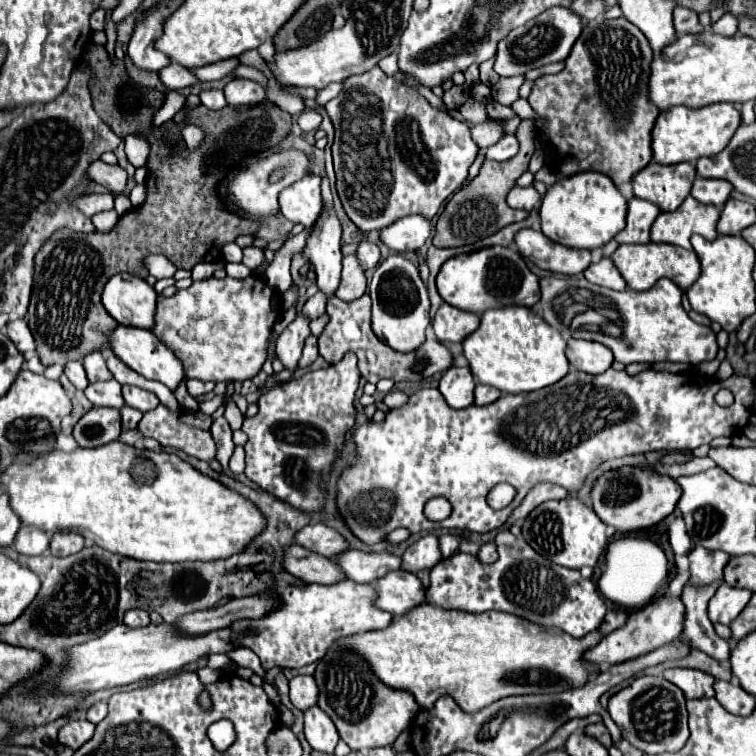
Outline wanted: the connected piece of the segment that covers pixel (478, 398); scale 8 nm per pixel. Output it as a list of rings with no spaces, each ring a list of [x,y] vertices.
[[[477,385],[475,387],[475,405],[489,405],[501,397],[501,391],[489,385]]]

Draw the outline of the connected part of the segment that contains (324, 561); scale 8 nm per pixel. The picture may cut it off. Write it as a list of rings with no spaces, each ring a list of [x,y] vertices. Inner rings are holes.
[[[291,545],[285,551],[285,571],[295,575],[297,579],[305,583],[325,583],[333,585],[337,581],[345,579],[345,573],[333,565],[331,559],[321,557],[319,553],[313,553],[301,545]]]

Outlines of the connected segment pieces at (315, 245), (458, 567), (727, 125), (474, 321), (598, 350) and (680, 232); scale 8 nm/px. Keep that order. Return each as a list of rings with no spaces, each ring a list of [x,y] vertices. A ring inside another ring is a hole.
[[[333,209],[321,211],[321,217],[315,221],[311,235],[301,251],[303,257],[315,267],[319,289],[333,297],[339,287],[341,277],[341,223]]]
[[[507,529],[497,533],[495,545],[499,559],[493,565],[485,565],[469,553],[455,553],[453,557],[441,559],[431,569],[427,603],[471,613],[505,611],[545,627],[557,627],[573,637],[585,637],[601,625],[607,603],[591,579],[583,579],[577,569],[567,569],[543,559],[523,537],[515,537]]]
[[[721,103],[721,105],[707,105],[701,109],[687,109],[687,107],[673,107],[663,113],[659,113],[653,129],[653,161],[661,165],[673,165],[673,163],[695,163],[701,157],[713,157],[721,153],[737,127],[741,125],[741,113],[735,109],[733,103]]]
[[[443,303],[433,317],[433,333],[441,343],[461,343],[479,327],[479,315]]]
[[[569,339],[567,341],[567,359],[569,363],[585,373],[603,373],[605,369],[611,367],[613,363],[613,353],[609,347],[595,343],[595,341],[585,341],[585,339]]]
[[[687,197],[677,211],[659,213],[651,227],[653,243],[671,243],[683,249],[691,249],[691,235],[699,233],[705,239],[715,239],[715,225],[721,211],[715,205],[703,205],[693,197]]]

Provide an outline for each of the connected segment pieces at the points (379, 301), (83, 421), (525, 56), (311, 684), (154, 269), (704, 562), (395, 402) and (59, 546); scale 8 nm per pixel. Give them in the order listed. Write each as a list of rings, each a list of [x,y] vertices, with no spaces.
[[[399,253],[389,255],[377,265],[369,285],[369,295],[373,299],[375,335],[395,351],[415,351],[425,341],[425,329],[429,325],[429,297],[417,267]]]
[[[93,407],[75,425],[73,435],[79,447],[101,447],[117,441],[121,433],[121,415],[117,409]]]
[[[569,7],[547,9],[547,13],[537,15],[533,21],[513,29],[505,39],[499,41],[495,71],[501,77],[513,77],[555,61],[565,61],[573,43],[581,35],[581,29],[583,29],[583,19],[577,17]]]
[[[297,675],[289,681],[289,699],[291,703],[305,711],[307,707],[313,707],[317,703],[317,685],[311,675]]]
[[[149,255],[149,257],[145,259],[145,265],[147,265],[149,273],[151,273],[153,277],[157,277],[157,279],[173,277],[175,271],[177,271],[177,267],[175,267],[169,259],[165,259],[163,255]]]
[[[695,545],[695,549],[689,553],[691,561],[691,579],[693,585],[705,585],[723,579],[723,567],[729,561],[729,553],[725,551],[711,551],[701,545]]]
[[[391,391],[391,393],[387,393],[385,395],[385,405],[389,407],[389,409],[399,409],[399,407],[403,407],[405,403],[407,403],[407,395],[405,393],[401,393],[401,391]]]
[[[55,533],[51,539],[51,555],[67,557],[85,547],[85,539],[77,537],[77,533]]]

